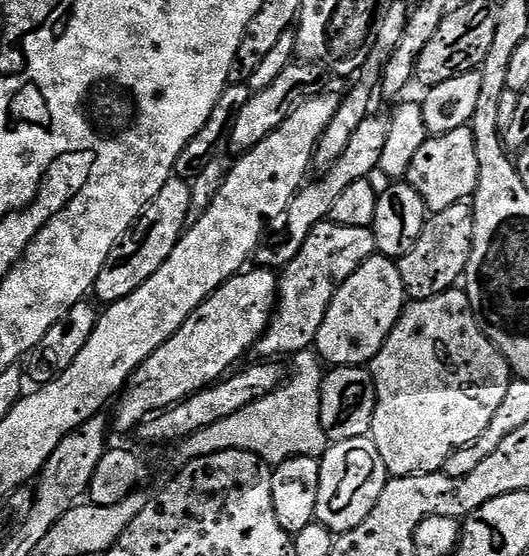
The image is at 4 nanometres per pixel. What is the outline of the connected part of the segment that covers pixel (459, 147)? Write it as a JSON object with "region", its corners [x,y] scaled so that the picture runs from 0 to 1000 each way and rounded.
{"region":[[[892,227],[870,228],[853,239],[805,248],[777,282],[764,320],[800,354],[813,381],[836,379],[862,365],[877,365],[892,353],[905,326],[905,281],[898,277]]]}

